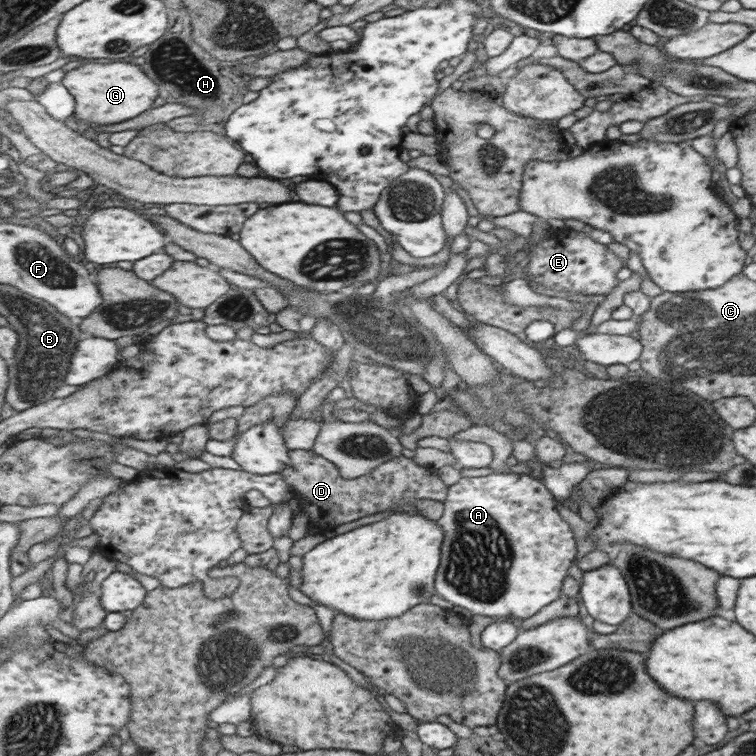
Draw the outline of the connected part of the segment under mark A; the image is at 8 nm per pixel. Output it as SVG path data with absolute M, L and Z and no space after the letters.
M511 471L461 477L455 484L448 486L447 496L442 502L442 515L436 520L441 522L441 528L445 530L445 550L440 550L441 570L437 570L439 597L453 606L469 610L475 616L513 616L521 620L557 600L562 593L565 572L577 552L573 532L567 522L559 518L553 497L539 479Z

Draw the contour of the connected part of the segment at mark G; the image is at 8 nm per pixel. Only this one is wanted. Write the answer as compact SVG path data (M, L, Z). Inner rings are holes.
M114 61L110 63L85 64L81 68L66 72L61 82L69 88L76 100L76 114L72 124L82 127L121 124L147 113L157 98L157 83L141 68L131 62Z

